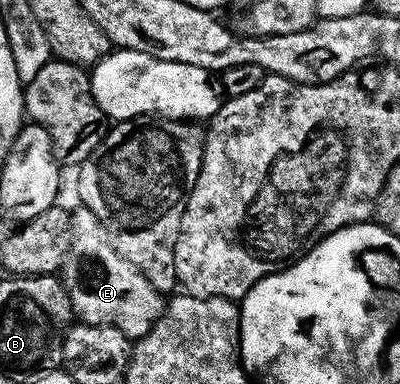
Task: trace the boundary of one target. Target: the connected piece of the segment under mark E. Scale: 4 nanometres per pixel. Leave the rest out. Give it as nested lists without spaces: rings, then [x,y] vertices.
[[[78,207],[78,210],[68,217],[68,236],[66,238],[66,252],[62,254],[62,268],[60,270],[60,280],[66,288],[66,294],[70,300],[73,312],[78,313],[83,322],[88,325],[115,325],[121,333],[125,333],[131,339],[143,337],[150,329],[151,325],[162,315],[164,308],[163,298],[128,263],[128,259],[118,256],[114,250],[114,244],[110,242],[110,236],[106,234],[106,229],[92,215],[92,211],[85,207]]]

